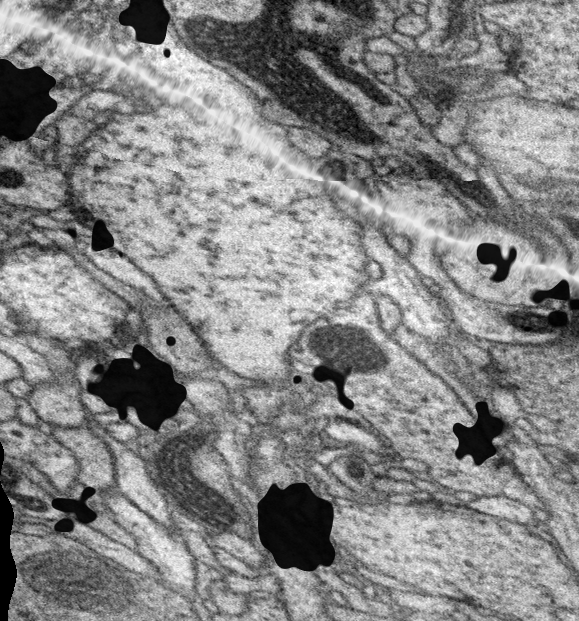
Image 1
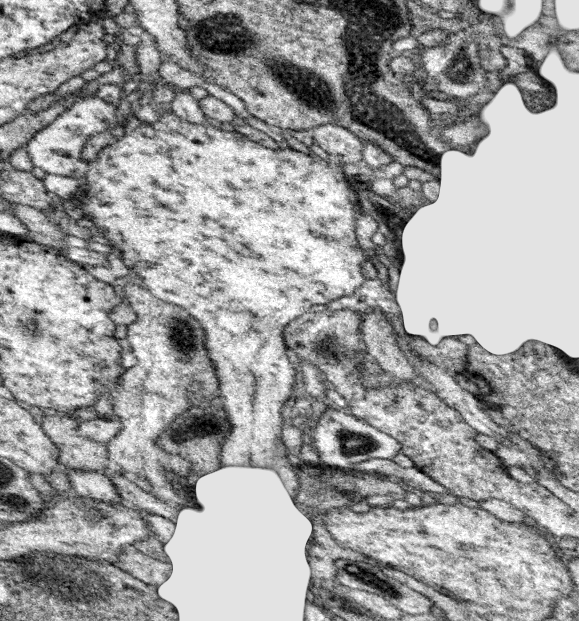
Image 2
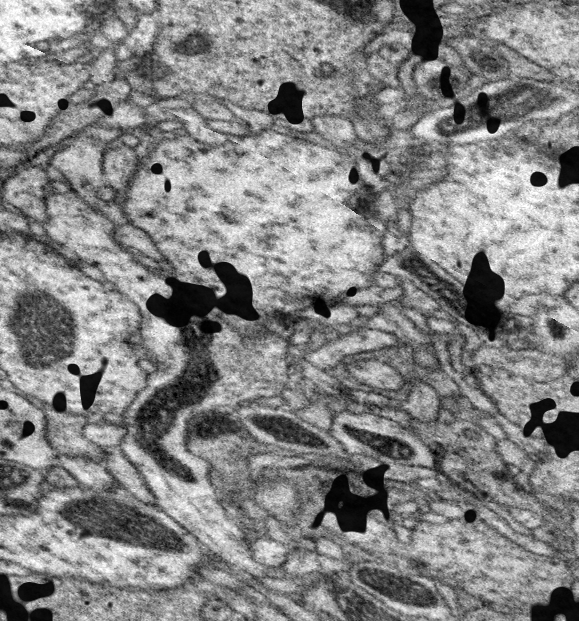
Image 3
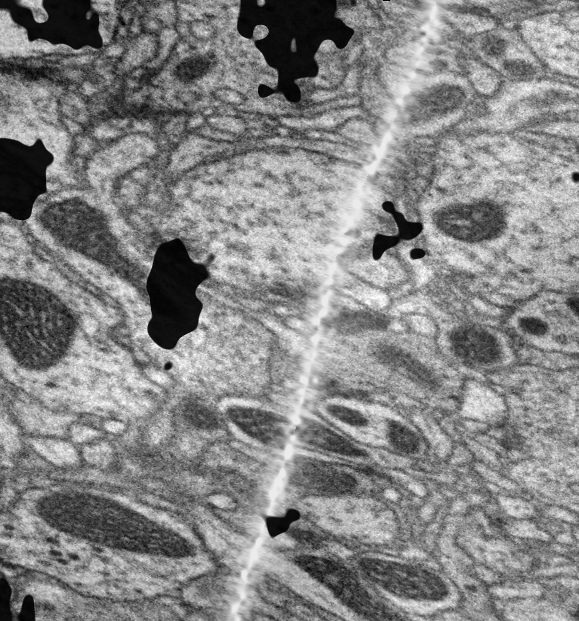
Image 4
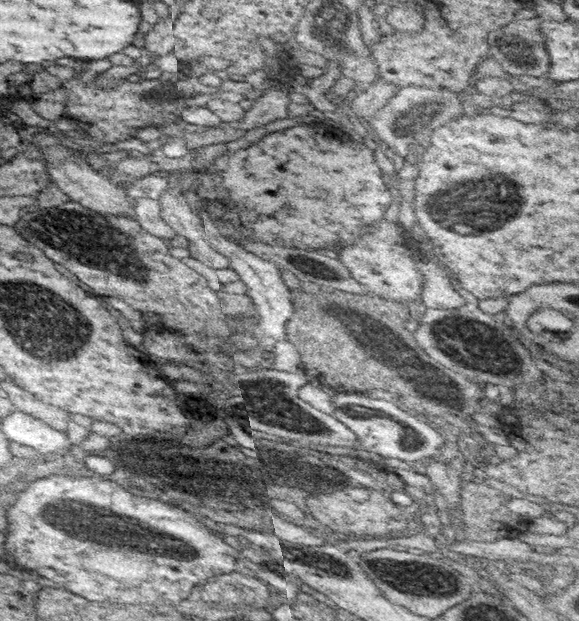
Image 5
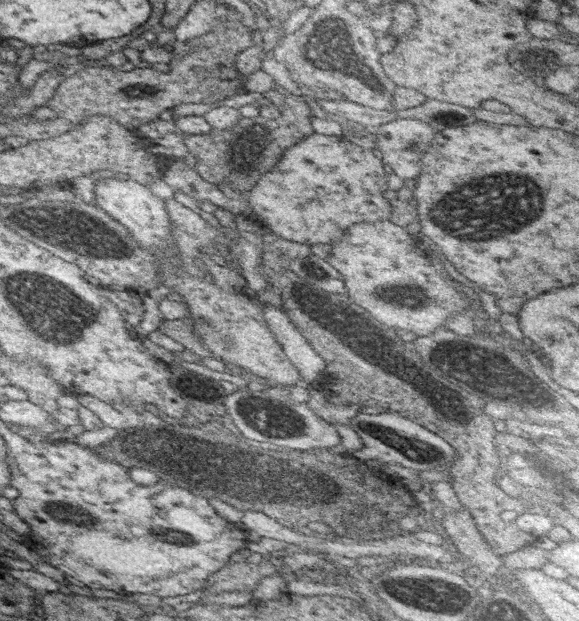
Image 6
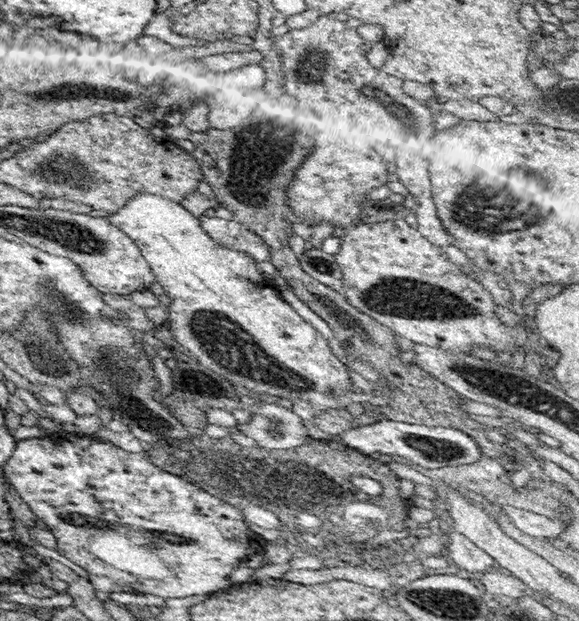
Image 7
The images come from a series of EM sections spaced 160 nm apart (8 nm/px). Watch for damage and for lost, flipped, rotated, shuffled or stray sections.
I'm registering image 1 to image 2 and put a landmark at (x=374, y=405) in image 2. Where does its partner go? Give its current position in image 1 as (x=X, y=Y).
(x=389, y=408)

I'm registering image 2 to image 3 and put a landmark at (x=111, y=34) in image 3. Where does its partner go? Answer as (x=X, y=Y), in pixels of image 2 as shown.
(x=122, y=39)

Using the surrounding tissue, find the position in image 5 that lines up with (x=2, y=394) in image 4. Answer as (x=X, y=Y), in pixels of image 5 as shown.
(x=5, y=399)

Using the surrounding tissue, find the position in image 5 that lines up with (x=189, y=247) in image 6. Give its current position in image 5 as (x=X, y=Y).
(x=190, y=258)

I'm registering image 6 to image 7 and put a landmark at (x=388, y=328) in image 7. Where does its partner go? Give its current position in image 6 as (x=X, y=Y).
(x=382, y=326)

